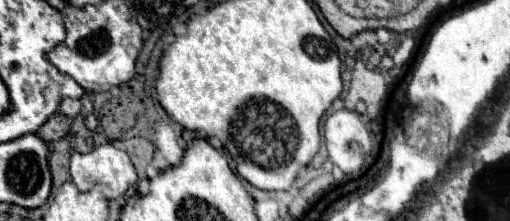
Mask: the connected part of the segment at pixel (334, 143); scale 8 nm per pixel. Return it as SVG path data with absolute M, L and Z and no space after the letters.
M338 110L338 112L330 114L330 116L326 116L326 120L324 120L324 140L326 140L326 150L328 150L330 160L344 174L348 174L352 178L362 174L366 156L372 152L372 138L370 138L370 132L366 130L364 122L360 120L360 116L356 112Z

